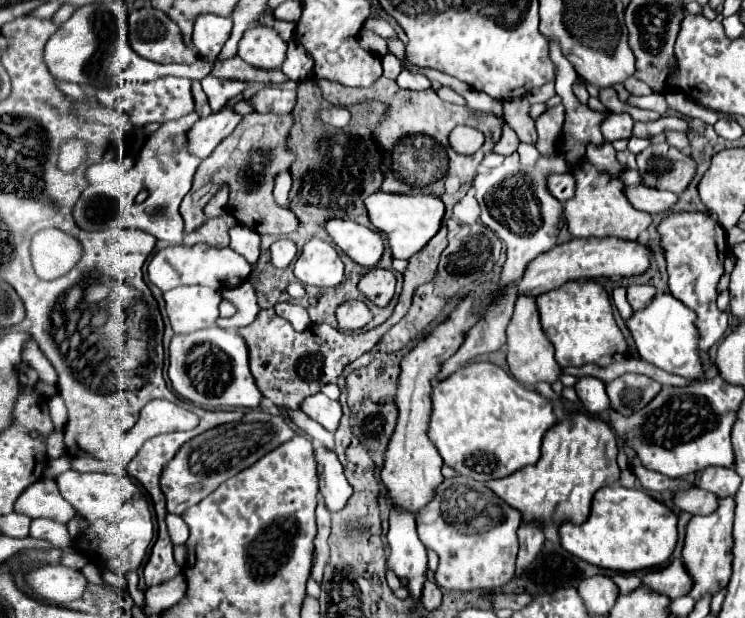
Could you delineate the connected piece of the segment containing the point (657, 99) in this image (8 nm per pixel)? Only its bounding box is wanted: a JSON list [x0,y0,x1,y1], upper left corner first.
[628,94,668,114]

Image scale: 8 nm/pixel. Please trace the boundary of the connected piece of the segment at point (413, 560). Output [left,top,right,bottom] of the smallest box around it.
[388,506,428,602]

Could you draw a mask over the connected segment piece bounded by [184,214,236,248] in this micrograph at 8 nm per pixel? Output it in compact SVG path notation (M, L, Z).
M224 214L220 218L208 220L200 230L192 232L192 234L184 234L184 244L186 246L194 246L194 244L208 244L214 248L224 248L230 244L230 228L234 228L236 220L230 214Z

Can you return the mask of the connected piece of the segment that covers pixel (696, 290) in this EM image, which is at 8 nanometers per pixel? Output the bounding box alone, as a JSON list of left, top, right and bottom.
[658,212,728,352]

